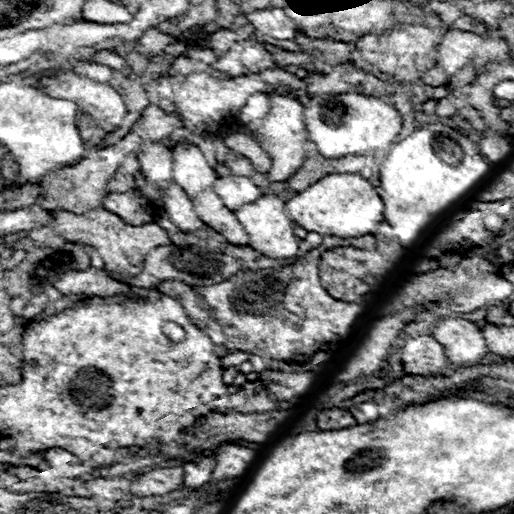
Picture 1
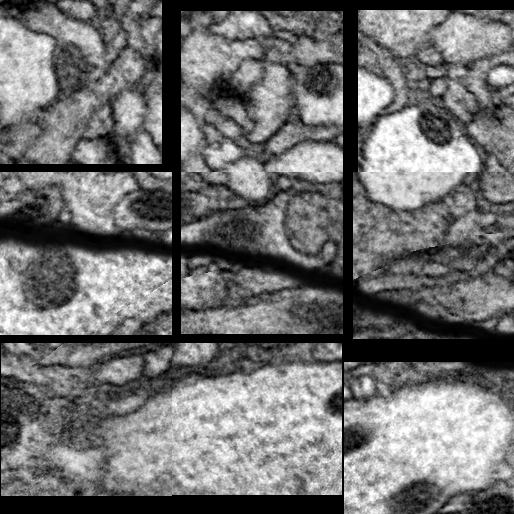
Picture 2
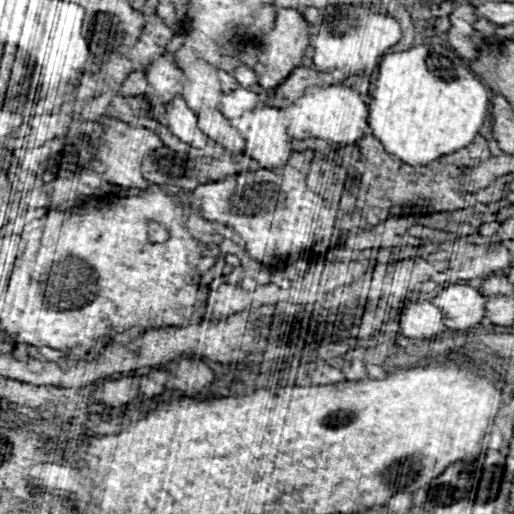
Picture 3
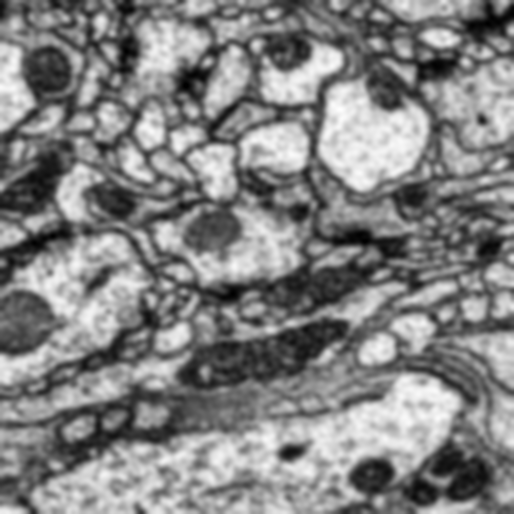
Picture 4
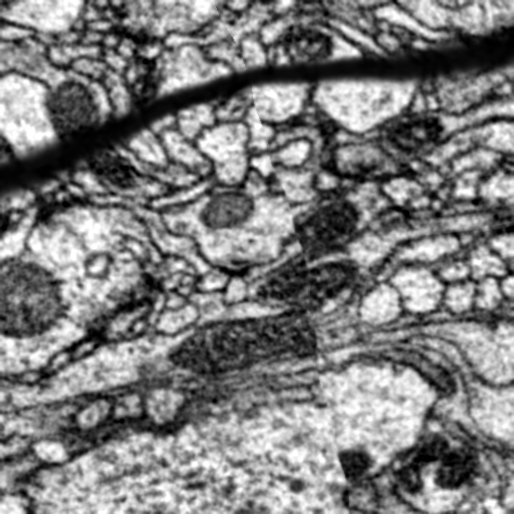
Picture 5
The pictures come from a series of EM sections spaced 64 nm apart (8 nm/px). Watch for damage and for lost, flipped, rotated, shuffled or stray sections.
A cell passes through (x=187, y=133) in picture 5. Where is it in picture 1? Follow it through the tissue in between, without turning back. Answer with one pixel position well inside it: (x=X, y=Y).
(x=235, y=190)

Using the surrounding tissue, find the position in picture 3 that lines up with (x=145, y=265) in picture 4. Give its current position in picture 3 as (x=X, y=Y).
(x=196, y=230)

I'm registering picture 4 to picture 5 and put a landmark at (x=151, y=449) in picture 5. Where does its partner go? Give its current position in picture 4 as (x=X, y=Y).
(x=142, y=461)

